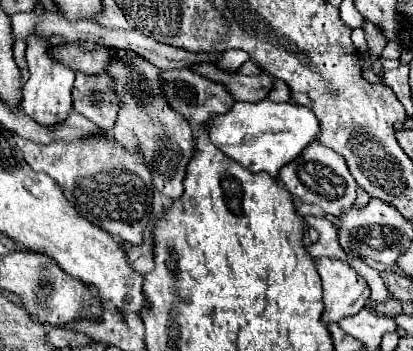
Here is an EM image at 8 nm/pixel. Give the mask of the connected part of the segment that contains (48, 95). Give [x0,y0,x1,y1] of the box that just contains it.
[21,36,75,126]

